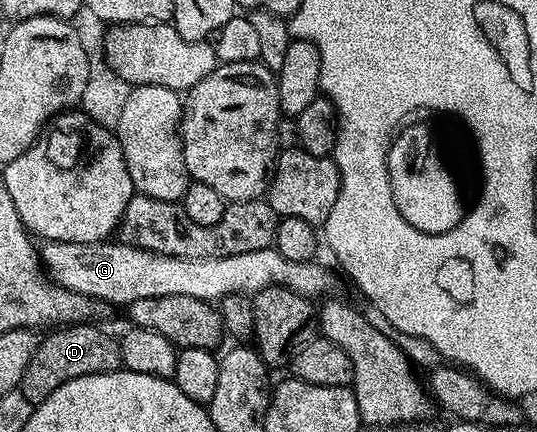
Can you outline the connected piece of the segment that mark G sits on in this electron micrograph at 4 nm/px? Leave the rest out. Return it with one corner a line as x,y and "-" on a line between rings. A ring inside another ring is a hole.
46,241
41,244
40,258
43,268
59,287
100,299
107,305
129,305
146,297
168,297
170,294
218,301
222,296
232,293
253,297
269,287
287,287
308,300
318,301
329,296
334,287
333,273
328,268
321,267
318,261
288,261
288,257
284,257
273,247
256,249
256,253
236,253
236,257
185,259
157,255
139,247
129,247
121,241

